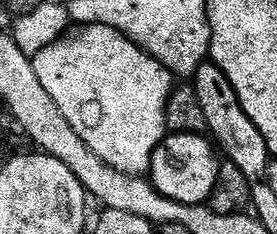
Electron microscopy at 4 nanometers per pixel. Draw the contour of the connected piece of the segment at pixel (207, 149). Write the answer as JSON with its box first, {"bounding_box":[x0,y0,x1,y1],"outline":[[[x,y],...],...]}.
{"bounding_box":[148,133,220,206],"outline":[[[167,133],[150,161],[148,181],[164,196],[180,204],[201,206],[209,203],[212,188],[216,188],[220,154],[215,143],[202,134]]]}

